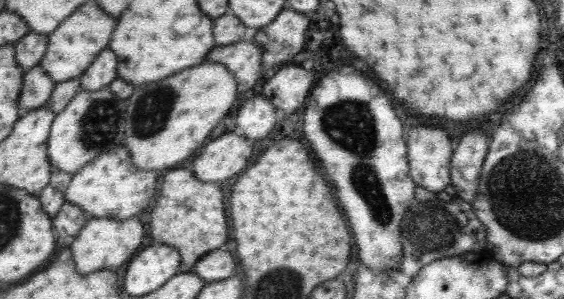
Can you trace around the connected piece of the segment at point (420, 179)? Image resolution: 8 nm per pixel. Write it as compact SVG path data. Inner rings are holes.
M417 124L411 128L407 140L409 174L412 180L416 185L443 196L445 187L451 185L450 167L454 154L449 132L435 124Z

